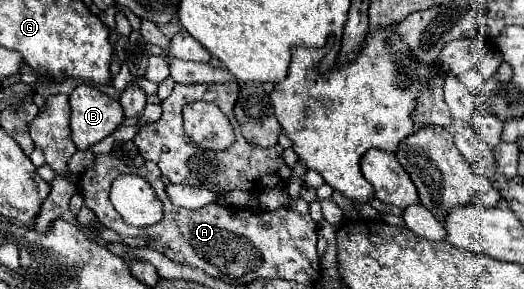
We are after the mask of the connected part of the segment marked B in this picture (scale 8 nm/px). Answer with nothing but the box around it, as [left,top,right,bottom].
[70,84,124,150]

